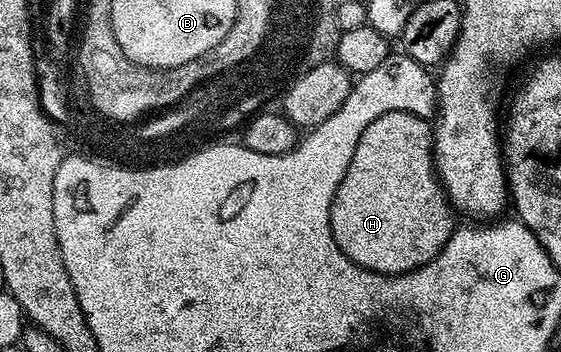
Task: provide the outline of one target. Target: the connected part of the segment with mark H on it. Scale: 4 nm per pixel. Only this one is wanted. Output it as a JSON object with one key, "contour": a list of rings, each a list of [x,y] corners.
{"contour":[[[388,111],[359,130],[353,142],[350,166],[330,207],[330,229],[334,241],[356,265],[385,276],[411,272],[435,260],[452,237],[456,222],[452,217],[451,202],[435,171],[432,131],[433,126],[427,118],[406,111]]]}

